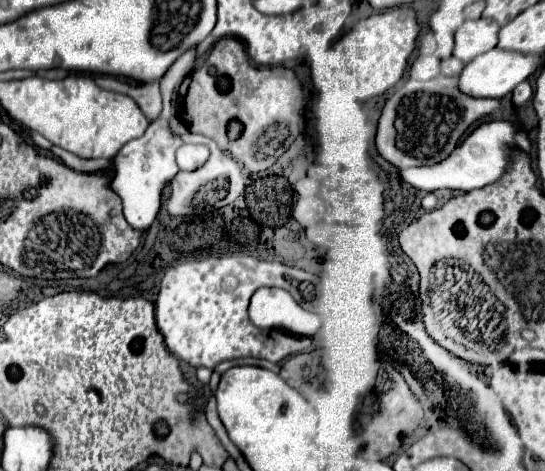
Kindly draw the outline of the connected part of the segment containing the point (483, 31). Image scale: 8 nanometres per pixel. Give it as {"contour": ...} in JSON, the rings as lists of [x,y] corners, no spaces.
{"contour":[[[478,18],[478,20],[466,20],[458,32],[456,32],[456,46],[454,56],[462,62],[470,62],[478,54],[484,54],[492,48],[496,48],[500,24],[492,18]]]}

